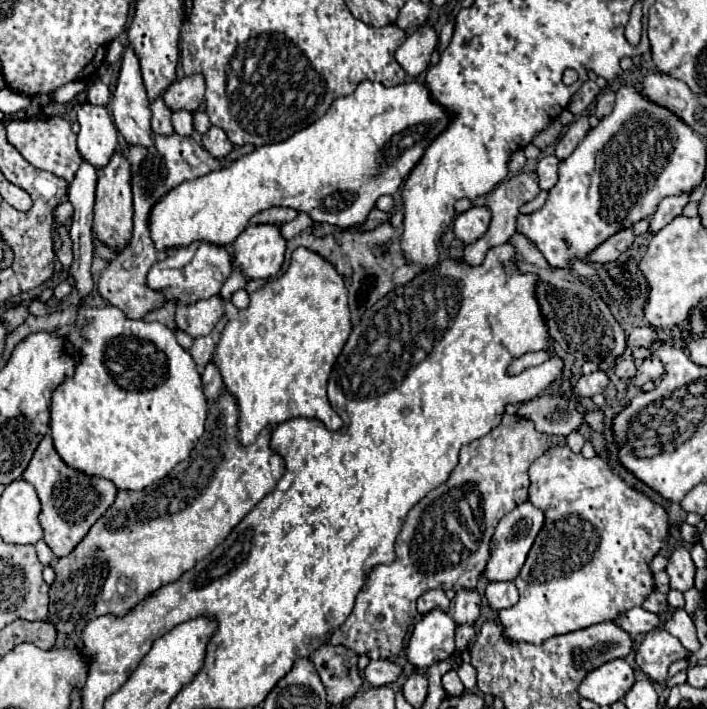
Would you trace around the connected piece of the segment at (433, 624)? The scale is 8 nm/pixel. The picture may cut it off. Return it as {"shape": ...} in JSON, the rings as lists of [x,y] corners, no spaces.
{"shape":[[[442,609],[426,613],[412,631],[408,643],[408,661],[420,669],[426,669],[454,653],[456,621]]]}

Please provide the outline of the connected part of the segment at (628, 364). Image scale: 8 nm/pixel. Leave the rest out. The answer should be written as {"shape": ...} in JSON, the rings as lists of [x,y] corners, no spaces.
{"shape":[[[618,359],[618,363],[616,363],[616,367],[614,367],[614,371],[616,371],[616,375],[618,377],[622,377],[622,379],[630,379],[630,377],[634,377],[636,375],[636,365],[634,365],[634,359]]]}

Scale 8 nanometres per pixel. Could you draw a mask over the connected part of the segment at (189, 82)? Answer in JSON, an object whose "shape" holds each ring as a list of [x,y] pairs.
{"shape":[[[200,75],[184,77],[180,81],[174,81],[166,93],[162,95],[164,103],[168,103],[170,111],[190,111],[194,113],[200,103],[204,101],[204,79]]]}

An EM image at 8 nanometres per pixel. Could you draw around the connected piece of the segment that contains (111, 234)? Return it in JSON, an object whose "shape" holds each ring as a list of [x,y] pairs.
{"shape":[[[116,151],[110,163],[100,171],[98,185],[96,185],[96,205],[94,205],[94,223],[92,231],[100,241],[108,247],[124,249],[130,235],[132,235],[132,173],[130,163],[122,151]]]}

